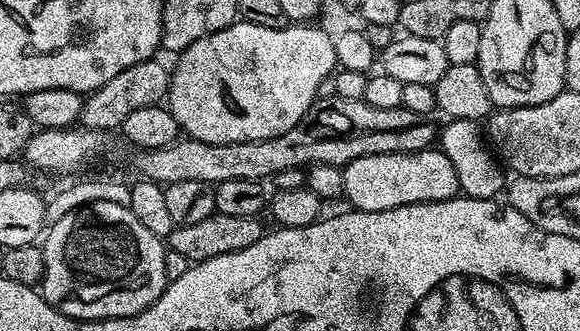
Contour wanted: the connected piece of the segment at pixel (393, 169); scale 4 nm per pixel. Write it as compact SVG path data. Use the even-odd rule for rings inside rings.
M441 150L368 154L342 168L342 196L351 209L360 212L392 210L405 204L453 200L460 189L456 169Z

